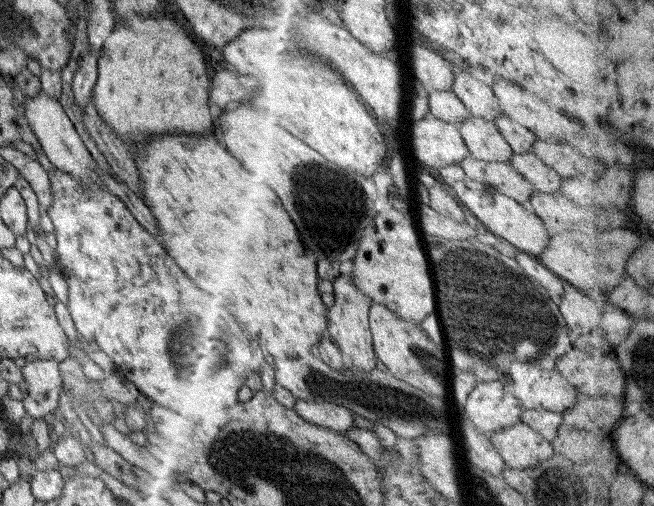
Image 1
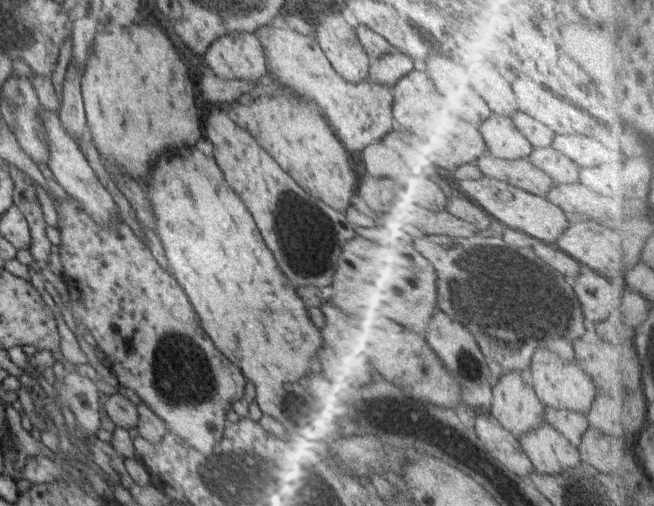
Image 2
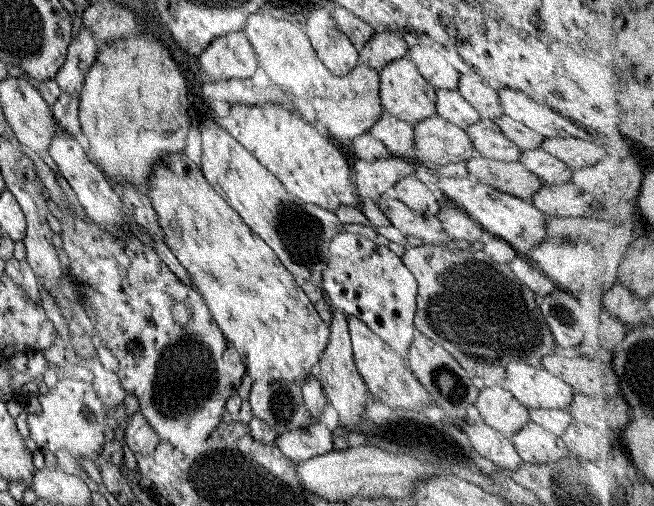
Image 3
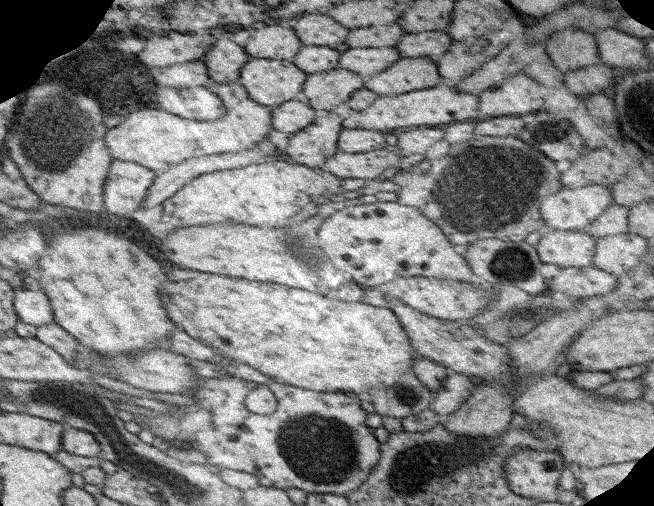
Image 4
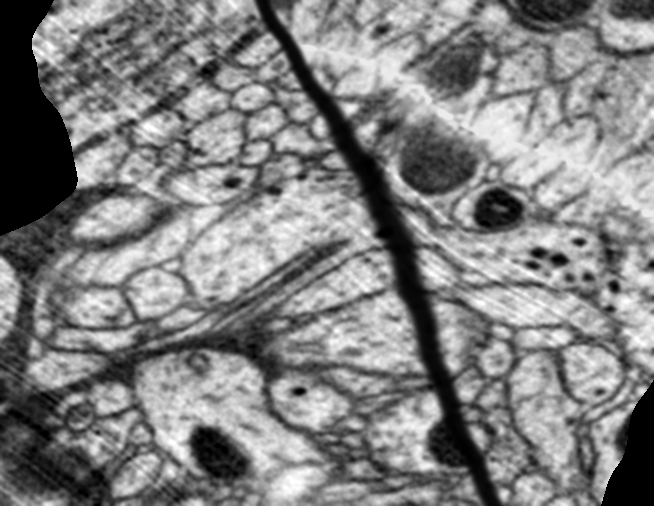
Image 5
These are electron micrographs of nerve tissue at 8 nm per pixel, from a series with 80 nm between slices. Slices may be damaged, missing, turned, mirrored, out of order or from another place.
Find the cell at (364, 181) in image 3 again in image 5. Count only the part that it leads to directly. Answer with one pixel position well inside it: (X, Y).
(294, 140)

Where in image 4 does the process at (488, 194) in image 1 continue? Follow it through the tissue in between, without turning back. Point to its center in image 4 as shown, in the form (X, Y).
(441, 106)

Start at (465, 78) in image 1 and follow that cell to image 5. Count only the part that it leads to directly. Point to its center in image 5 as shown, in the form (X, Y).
(230, 76)

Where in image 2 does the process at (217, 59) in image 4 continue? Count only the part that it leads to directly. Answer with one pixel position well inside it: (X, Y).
(389, 69)

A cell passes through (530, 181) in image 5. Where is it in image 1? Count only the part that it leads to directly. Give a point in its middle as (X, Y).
(493, 410)

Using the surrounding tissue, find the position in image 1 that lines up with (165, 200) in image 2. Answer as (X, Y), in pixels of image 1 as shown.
(173, 193)

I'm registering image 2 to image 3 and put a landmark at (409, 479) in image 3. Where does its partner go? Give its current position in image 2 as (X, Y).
(410, 468)

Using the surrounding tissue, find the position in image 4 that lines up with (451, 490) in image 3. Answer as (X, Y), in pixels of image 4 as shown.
(580, 337)

